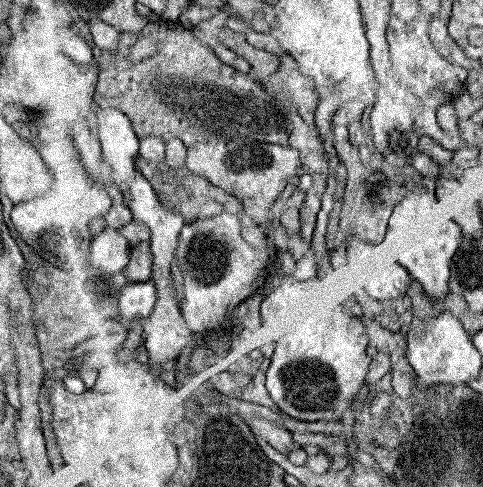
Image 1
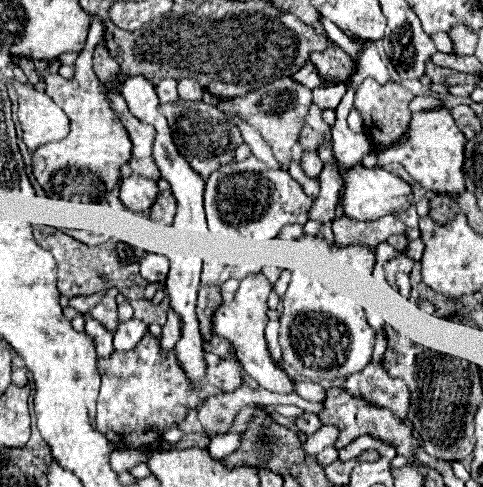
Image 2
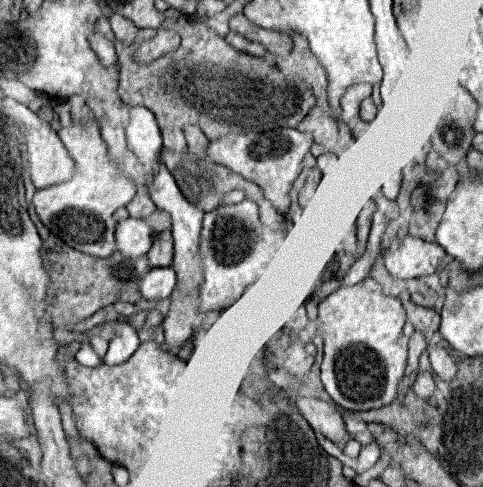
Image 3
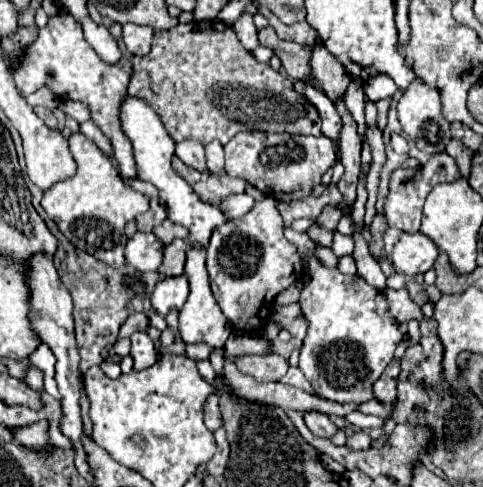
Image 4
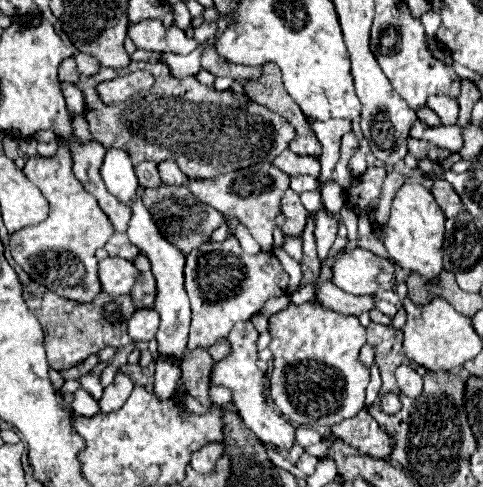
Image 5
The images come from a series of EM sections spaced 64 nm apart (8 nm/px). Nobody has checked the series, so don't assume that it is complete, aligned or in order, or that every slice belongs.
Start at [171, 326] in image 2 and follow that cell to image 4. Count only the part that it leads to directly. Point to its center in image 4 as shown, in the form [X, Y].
[201, 322]

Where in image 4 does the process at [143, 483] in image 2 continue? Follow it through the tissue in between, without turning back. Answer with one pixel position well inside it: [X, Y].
[151, 420]

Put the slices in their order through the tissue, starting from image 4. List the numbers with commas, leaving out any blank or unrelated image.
4, 1, 3, 5, 2

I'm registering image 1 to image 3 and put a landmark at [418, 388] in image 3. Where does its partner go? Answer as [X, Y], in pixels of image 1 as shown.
[376, 408]

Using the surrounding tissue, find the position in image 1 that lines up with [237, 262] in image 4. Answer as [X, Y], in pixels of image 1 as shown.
[201, 269]

